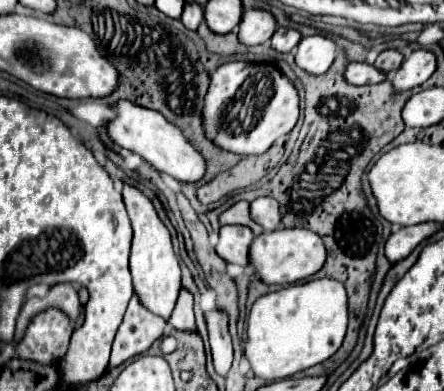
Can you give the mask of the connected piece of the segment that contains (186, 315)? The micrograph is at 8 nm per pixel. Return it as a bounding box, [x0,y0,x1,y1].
[169,289,197,331]

